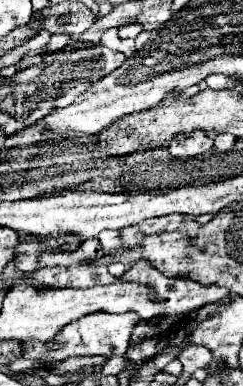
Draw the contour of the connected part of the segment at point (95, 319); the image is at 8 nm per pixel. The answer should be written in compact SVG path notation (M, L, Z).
M126 312L126 314L88 314L84 318L78 318L76 322L70 322L68 326L64 326L64 330L60 330L60 334L56 334L56 338L52 338L52 342L58 344L58 348L52 348L48 342L28 340L28 342L22 342L22 356L30 358L30 360L44 362L48 370L54 370L54 368L50 368L50 364L62 362L70 356L102 356L102 358L124 356L132 328L136 326L136 322L140 322L140 316L132 314L132 312Z

